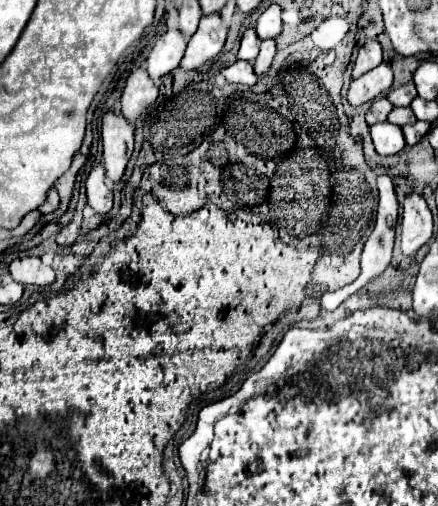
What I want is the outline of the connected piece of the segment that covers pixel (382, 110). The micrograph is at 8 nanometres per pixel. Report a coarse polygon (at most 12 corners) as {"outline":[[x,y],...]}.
{"outline":[[384,96],[376,98],[366,112],[366,122],[386,122],[392,104]]}

